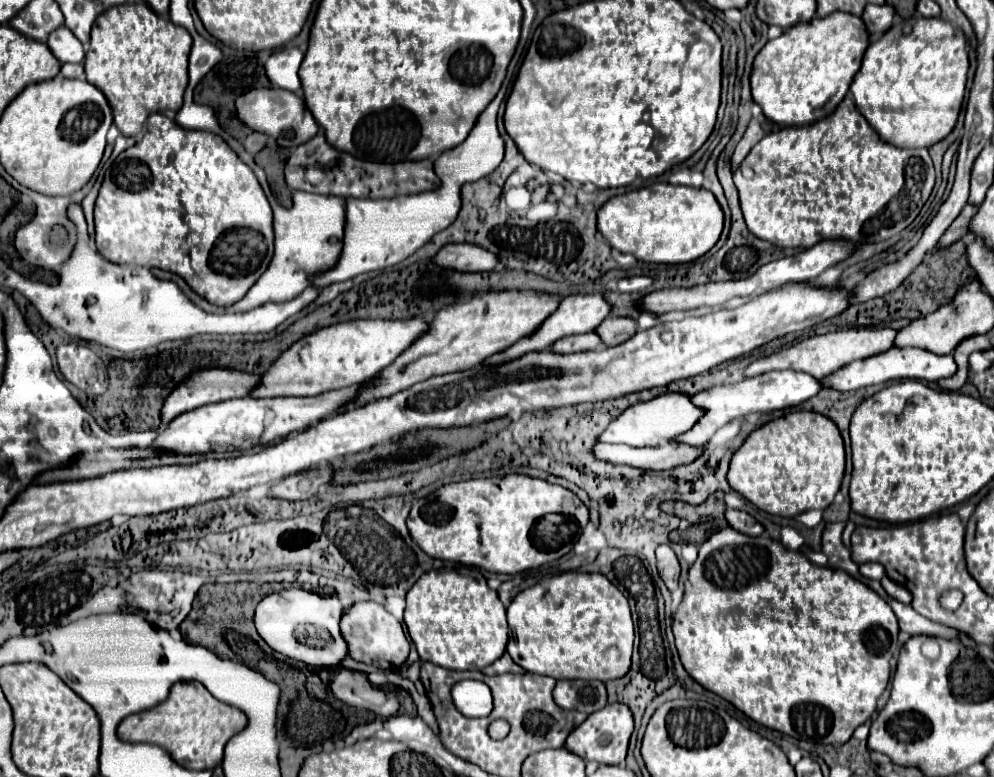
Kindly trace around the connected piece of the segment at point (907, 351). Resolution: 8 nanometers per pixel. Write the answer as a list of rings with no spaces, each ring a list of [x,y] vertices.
[[[890,348],[888,352],[870,356],[868,360],[856,360],[856,364],[846,364],[840,368],[840,372],[834,372],[832,376],[820,380],[824,388],[832,388],[836,392],[854,392],[858,388],[866,388],[872,384],[882,384],[882,382],[894,382],[894,380],[940,380],[948,378],[956,372],[956,362],[952,356],[938,356],[928,350],[920,348]]]

